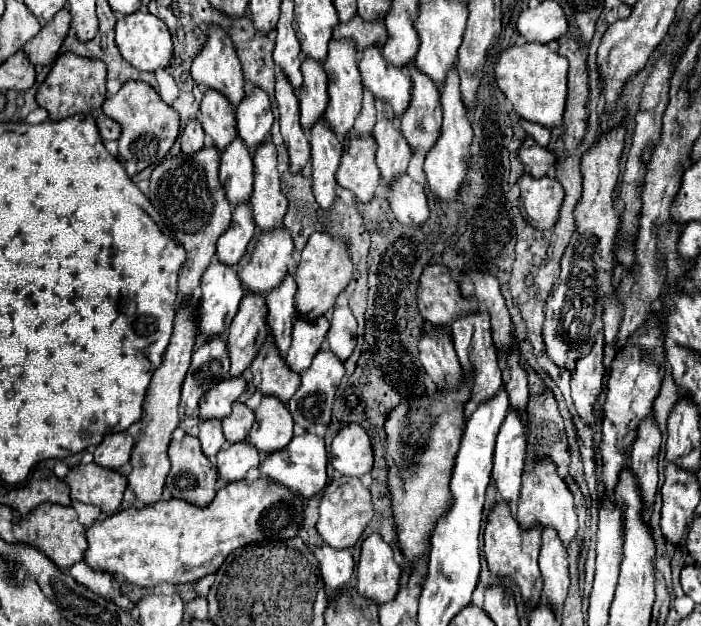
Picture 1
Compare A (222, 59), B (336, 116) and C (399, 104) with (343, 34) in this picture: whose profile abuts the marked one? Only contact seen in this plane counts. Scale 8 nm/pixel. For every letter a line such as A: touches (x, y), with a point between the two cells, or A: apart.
A: apart
B: touches (348, 40)
C: touches (368, 48)

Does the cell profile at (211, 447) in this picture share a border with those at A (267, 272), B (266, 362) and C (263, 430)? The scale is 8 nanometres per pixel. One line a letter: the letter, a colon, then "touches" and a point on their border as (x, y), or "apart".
A: apart
B: apart
C: apart

